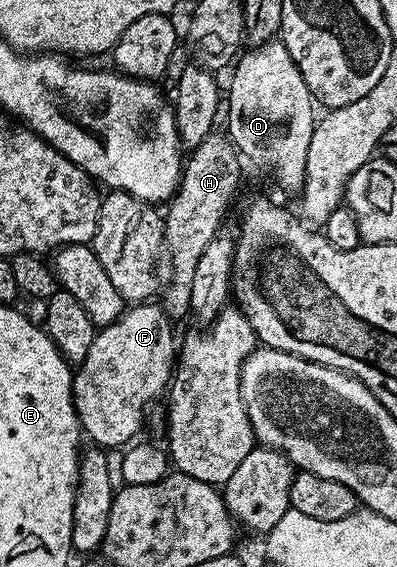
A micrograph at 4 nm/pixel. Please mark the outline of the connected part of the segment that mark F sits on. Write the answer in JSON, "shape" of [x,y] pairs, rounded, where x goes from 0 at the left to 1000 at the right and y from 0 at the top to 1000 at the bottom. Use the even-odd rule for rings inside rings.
{"shape":[[[358,533],[332,541],[325,541],[300,563],[272,573],[259,573],[242,587],[237,603],[229,605],[224,623],[209,638],[194,647],[194,653],[184,658],[181,668],[181,700],[189,705],[191,728],[199,730],[199,741],[209,764],[234,774],[229,776],[239,785],[257,790],[287,794],[295,790],[315,788],[327,783],[345,769],[340,769],[363,741],[363,723],[375,713],[378,705],[411,697],[411,691],[421,686],[426,674],[438,660],[438,647],[443,637],[443,626],[448,621],[446,601],[438,603],[438,586],[433,582],[436,566],[423,552],[401,538],[383,538],[383,533]]]}

